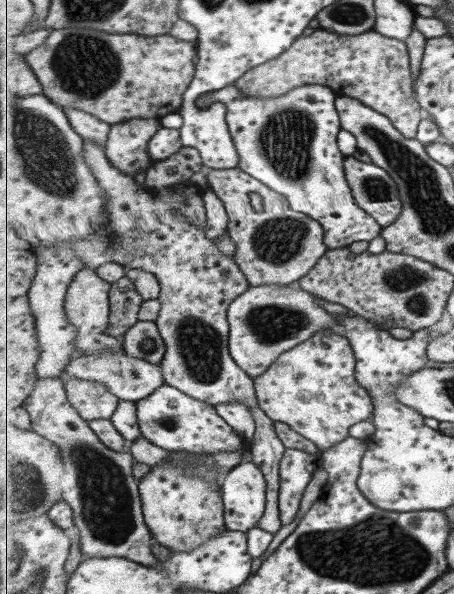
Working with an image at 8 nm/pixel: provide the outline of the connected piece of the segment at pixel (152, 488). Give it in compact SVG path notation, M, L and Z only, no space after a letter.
M164 462L139 480L143 514L154 539L163 546L179 551L191 551L227 529L223 502L223 483L206 481L192 475L184 467Z

